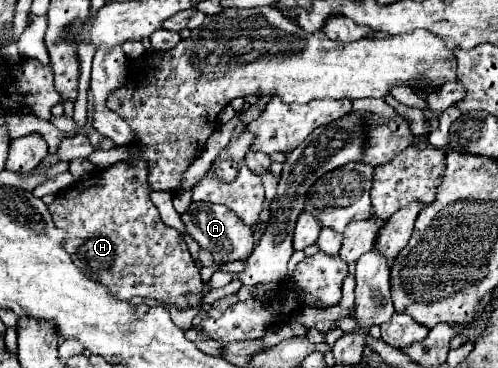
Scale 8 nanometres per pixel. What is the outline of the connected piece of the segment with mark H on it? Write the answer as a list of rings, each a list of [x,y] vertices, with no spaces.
[[[118,162],[96,174],[76,182],[48,206],[54,224],[68,232],[66,252],[88,278],[106,284],[118,298],[132,300],[140,296],[176,304],[178,310],[192,308],[188,294],[202,294],[204,286],[200,270],[192,262],[180,232],[168,228],[150,202],[146,162]]]

